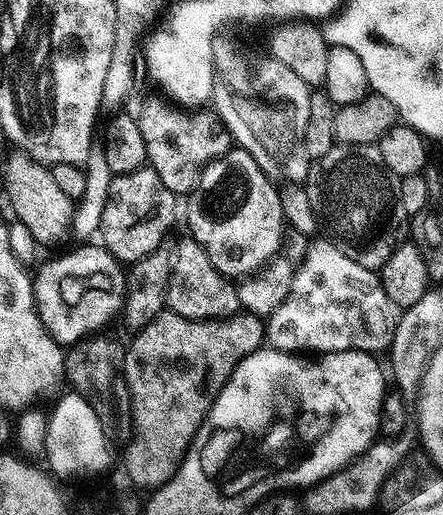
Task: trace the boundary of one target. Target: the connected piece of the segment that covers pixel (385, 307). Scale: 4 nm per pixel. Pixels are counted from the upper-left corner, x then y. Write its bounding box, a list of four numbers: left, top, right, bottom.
[265,241,399,353]

